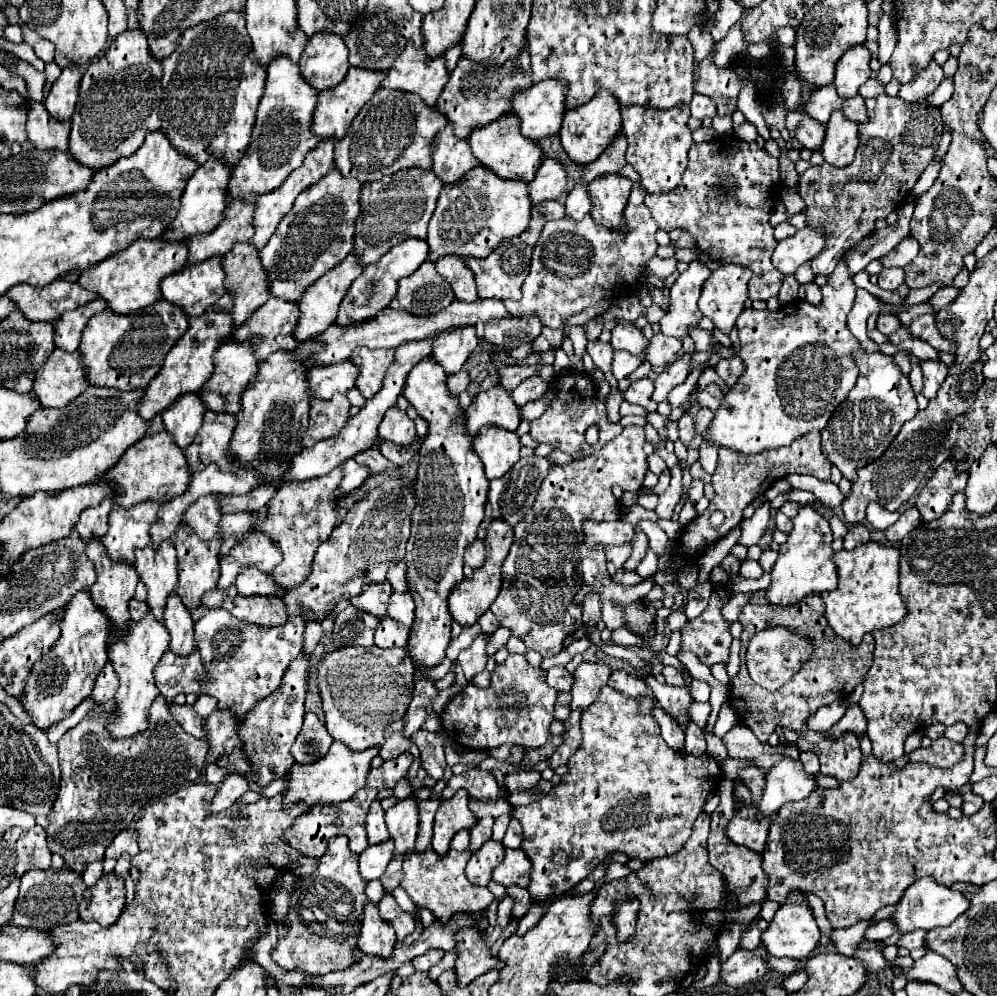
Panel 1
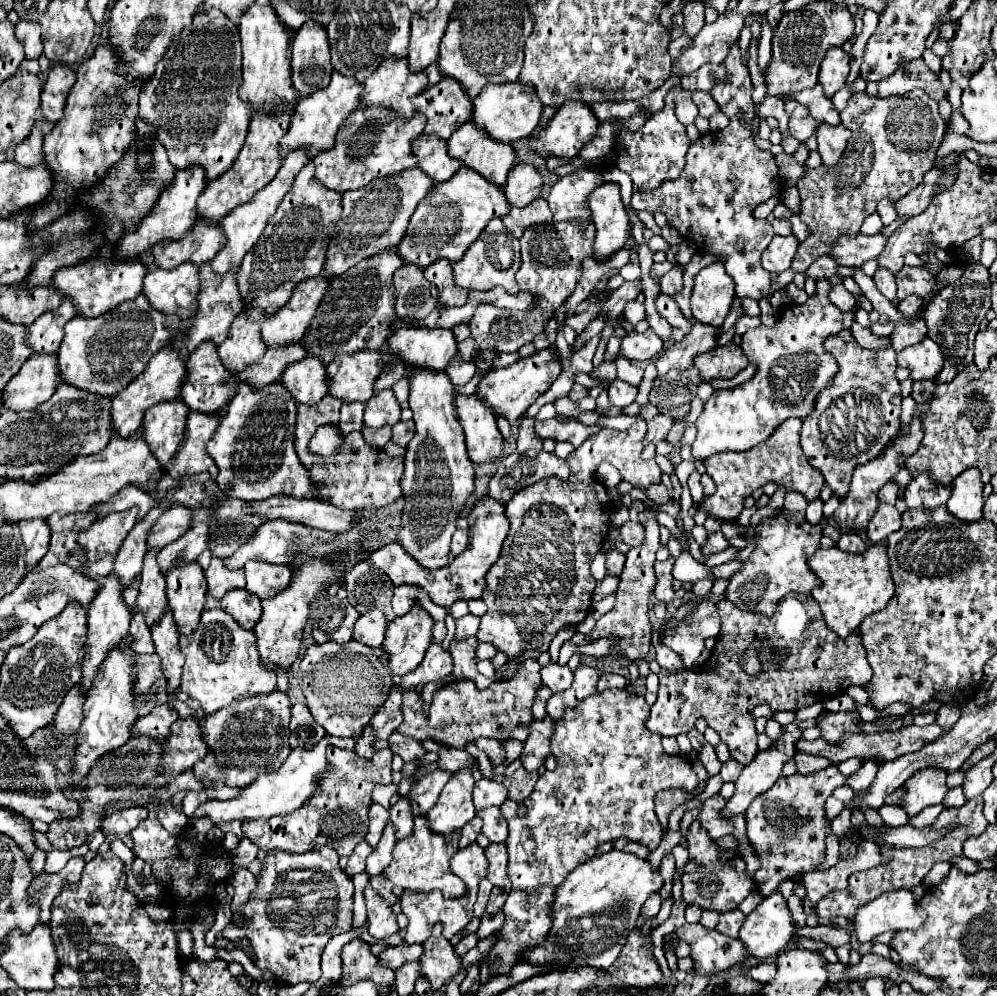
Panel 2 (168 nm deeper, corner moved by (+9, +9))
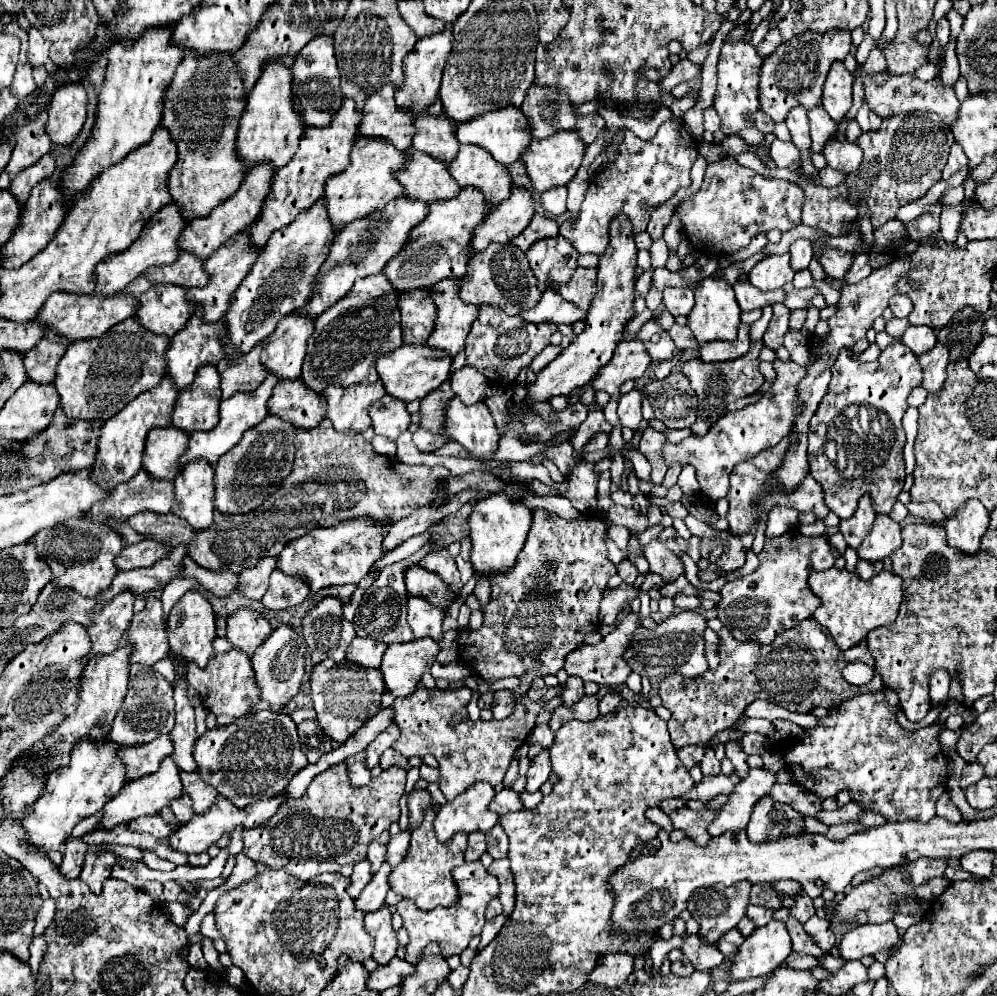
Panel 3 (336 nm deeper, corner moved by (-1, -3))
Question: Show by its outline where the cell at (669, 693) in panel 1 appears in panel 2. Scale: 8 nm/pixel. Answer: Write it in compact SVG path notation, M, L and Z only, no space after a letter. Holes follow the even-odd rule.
M789 594L777 606L773 618L741 612L723 598L713 600L721 620L721 632L713 652L705 648L699 657L698 663L703 665L703 670L659 672L659 694L647 720L647 728L659 736L685 734L699 718L705 718L727 744L731 758L745 766L753 760L757 750L757 732L751 710L759 702L767 702L771 710L799 710L837 696L849 686L863 686L873 676L861 636L849 634L843 640L829 630L819 604L809 594ZM755 640L761 642L761 672L757 676L749 676L741 666L737 666L737 648L749 648Z

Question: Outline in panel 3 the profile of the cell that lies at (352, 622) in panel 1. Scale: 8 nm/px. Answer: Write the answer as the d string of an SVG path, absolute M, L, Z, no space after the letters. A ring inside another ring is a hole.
M327 596L303 618L303 636L315 664L325 658L341 662L355 638L355 622L345 620L341 602Z

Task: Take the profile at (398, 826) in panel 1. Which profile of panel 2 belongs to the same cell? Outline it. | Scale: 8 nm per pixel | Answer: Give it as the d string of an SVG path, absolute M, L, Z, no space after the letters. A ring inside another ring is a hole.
M387 824L383 836L381 836L381 842L377 844L377 848L369 854L367 858L367 868L365 872L369 874L369 878L373 876L379 876L383 872L383 868L391 862L391 850L395 846L395 836L393 836L393 826Z

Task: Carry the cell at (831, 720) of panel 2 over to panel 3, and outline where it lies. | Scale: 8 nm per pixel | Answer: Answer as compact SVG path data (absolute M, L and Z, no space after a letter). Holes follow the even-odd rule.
M881 690L875 694L855 696L841 706L835 706L827 718L821 718L817 728L807 730L809 736L791 740L783 748L783 760L791 768L795 782L805 790L815 792L821 798L837 796L841 790L851 790L853 800L863 802L871 812L883 814L891 820L919 820L927 822L935 818L935 802L947 790L947 758L941 752L937 734L943 730L943 724L927 726L915 732L903 730L895 720L895 708L899 698L891 690Z

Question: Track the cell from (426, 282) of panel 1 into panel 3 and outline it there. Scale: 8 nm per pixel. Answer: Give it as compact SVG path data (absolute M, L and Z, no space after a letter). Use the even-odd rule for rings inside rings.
M429 290L401 292L399 294L399 310L403 324L403 342L407 344L427 344L427 336L431 336L435 328L437 308Z

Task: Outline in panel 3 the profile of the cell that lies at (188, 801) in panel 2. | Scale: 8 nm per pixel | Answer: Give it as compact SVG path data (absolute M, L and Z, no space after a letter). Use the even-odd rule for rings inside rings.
M183 794L181 798L177 798L171 804L171 810L173 810L173 814L177 816L179 822L187 822L191 816L195 816L195 812L191 812L191 800L189 800L187 794Z

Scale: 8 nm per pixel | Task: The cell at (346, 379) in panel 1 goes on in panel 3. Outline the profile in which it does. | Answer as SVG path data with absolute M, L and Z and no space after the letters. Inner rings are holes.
M297 380L277 382L273 396L269 398L269 412L291 422L295 428L315 428L325 418L323 394L313 394Z

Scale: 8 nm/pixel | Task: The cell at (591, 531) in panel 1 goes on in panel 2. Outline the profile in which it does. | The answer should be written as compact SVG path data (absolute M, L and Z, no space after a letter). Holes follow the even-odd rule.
M627 522L621 526L621 538L629 548L641 546L645 540L645 528L639 522Z

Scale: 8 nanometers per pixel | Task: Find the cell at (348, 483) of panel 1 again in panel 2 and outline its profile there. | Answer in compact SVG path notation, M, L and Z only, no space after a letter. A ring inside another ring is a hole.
M273 384L261 392L237 388L237 396L229 402L217 432L207 444L207 452L219 470L217 486L229 498L239 498L243 502L267 500L275 494L313 498L309 470L305 470L293 448L295 418L297 402L281 384Z

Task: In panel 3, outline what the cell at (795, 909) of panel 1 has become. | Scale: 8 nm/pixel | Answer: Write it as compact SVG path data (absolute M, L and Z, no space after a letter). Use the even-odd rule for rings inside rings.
M771 920L767 926L755 928L739 946L733 958L731 978L745 980L773 972L791 954L791 938L783 920Z

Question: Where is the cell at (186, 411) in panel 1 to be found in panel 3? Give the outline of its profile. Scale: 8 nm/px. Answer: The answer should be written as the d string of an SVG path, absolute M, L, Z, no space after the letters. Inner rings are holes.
M153 428L147 436L143 468L159 478L173 482L179 474L179 456L187 452L189 432L179 432L179 428Z

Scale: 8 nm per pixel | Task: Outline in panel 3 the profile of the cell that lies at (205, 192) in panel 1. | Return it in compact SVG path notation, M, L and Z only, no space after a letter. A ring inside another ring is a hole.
M173 202L163 206L155 216L151 216L151 220L145 224L139 240L135 240L135 244L131 244L131 248L127 248L127 252L121 252L119 256L111 256L111 260L105 260L103 264L99 264L99 268L95 270L97 292L103 294L103 296L117 294L131 280L135 280L141 272L145 272L147 268L175 262L177 256L179 256L177 240L179 240L179 236L181 236L185 226L187 226L187 218L181 216L181 208L179 206L175 206Z

